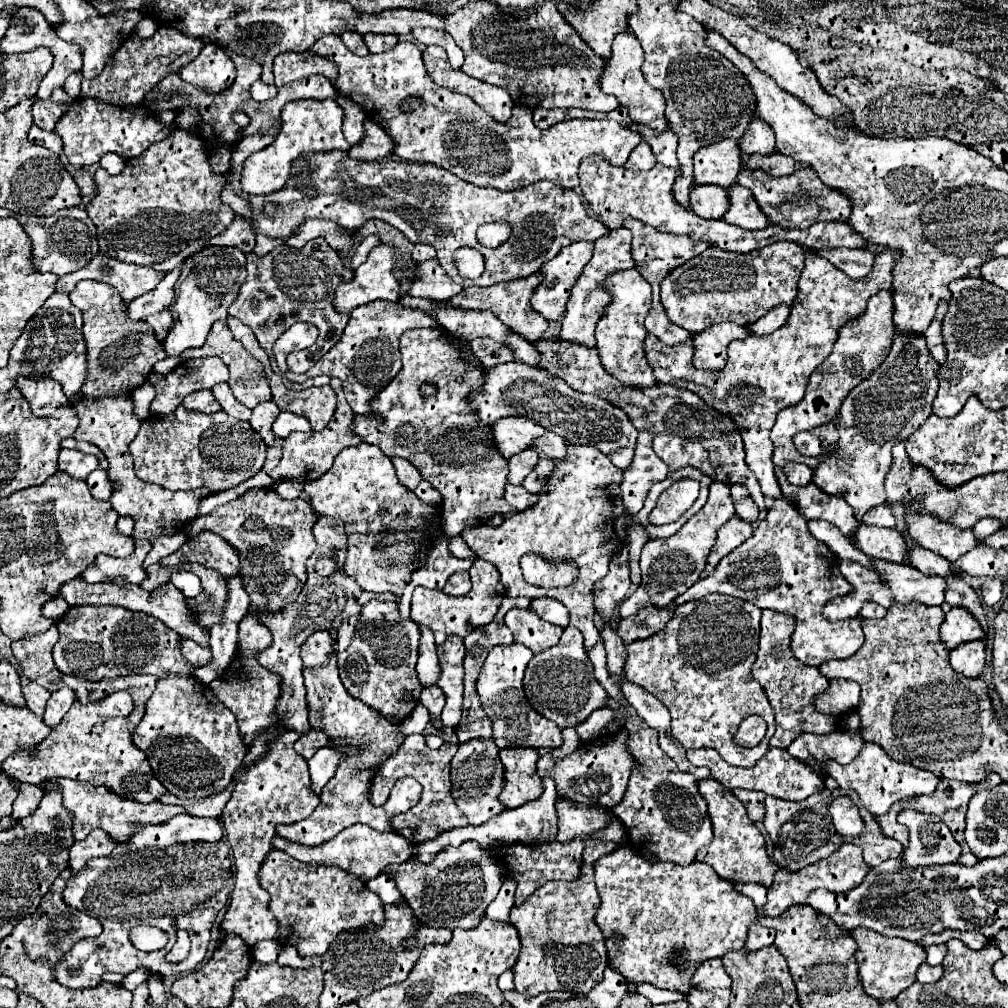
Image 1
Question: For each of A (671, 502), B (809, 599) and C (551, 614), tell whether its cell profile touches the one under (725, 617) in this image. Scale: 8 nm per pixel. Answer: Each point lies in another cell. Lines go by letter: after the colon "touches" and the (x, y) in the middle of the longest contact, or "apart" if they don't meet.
A: apart
B: touches (723, 594)
C: apart

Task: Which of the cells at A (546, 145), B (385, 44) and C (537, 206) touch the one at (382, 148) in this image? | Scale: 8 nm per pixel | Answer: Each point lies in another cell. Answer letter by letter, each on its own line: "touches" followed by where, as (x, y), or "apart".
A: touches (386, 132)
B: apart
C: touches (365, 160)

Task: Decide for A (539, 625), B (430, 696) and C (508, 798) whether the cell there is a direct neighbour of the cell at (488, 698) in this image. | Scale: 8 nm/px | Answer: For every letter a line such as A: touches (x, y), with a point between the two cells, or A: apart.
A: touches (524, 645)
B: apart
C: touches (520, 747)

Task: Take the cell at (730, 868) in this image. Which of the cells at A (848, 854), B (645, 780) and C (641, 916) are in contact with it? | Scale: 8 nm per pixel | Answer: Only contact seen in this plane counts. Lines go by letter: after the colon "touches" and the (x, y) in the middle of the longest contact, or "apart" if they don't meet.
A: touches (773, 878)
B: touches (709, 819)
C: touches (715, 871)

